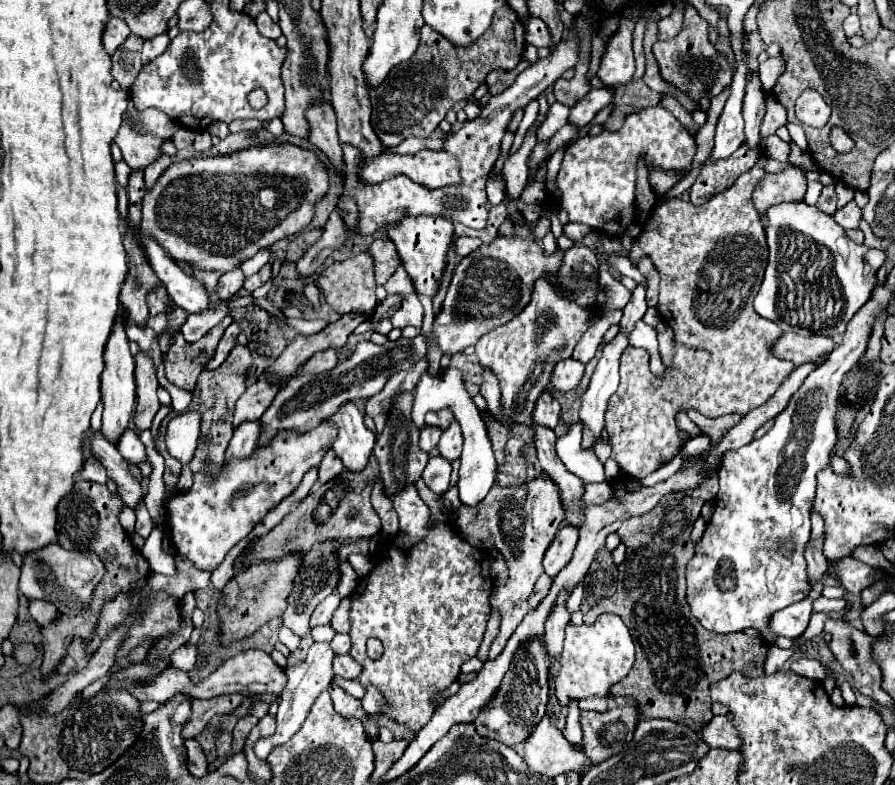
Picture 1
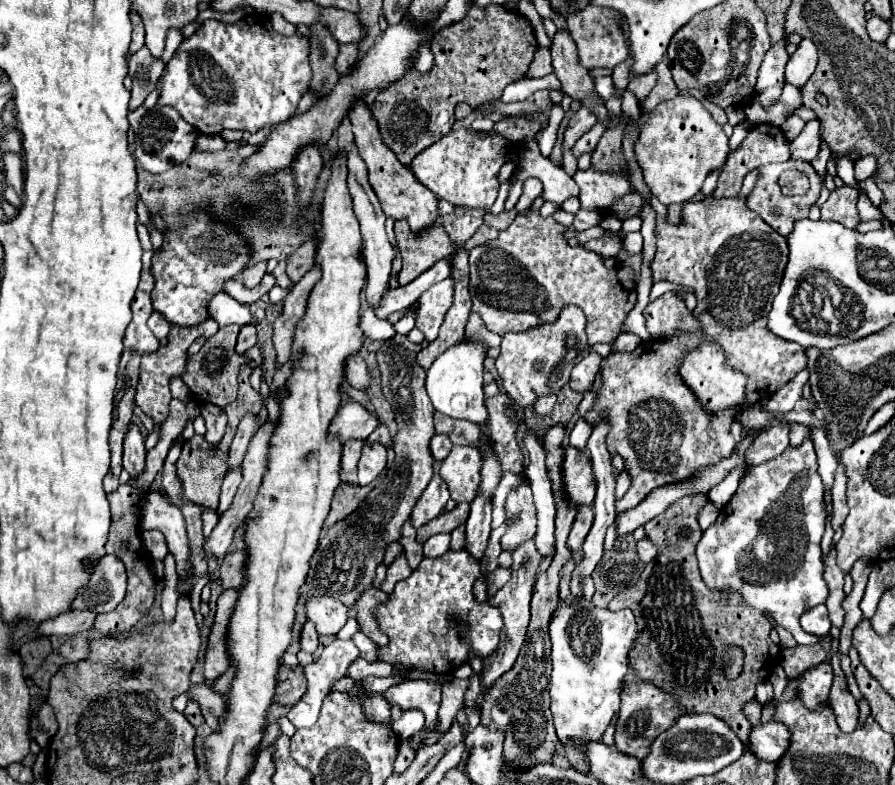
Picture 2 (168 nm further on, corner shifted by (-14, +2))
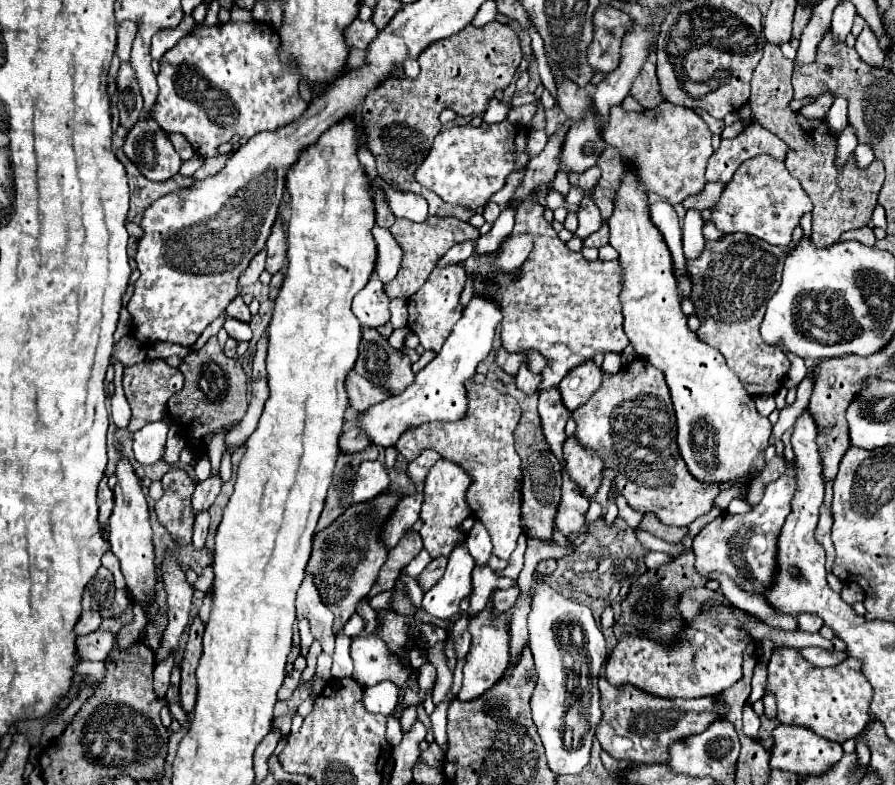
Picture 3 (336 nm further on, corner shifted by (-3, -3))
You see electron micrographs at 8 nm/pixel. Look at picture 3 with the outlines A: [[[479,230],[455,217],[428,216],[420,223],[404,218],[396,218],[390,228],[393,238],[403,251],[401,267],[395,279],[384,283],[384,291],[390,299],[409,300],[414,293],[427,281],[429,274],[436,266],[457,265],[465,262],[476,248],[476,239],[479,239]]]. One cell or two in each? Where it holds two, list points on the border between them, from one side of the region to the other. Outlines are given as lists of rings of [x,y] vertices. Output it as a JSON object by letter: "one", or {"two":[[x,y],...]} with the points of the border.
{"A":{"two":[[474,241],[466,239],[455,244],[436,263],[437,265]]}}

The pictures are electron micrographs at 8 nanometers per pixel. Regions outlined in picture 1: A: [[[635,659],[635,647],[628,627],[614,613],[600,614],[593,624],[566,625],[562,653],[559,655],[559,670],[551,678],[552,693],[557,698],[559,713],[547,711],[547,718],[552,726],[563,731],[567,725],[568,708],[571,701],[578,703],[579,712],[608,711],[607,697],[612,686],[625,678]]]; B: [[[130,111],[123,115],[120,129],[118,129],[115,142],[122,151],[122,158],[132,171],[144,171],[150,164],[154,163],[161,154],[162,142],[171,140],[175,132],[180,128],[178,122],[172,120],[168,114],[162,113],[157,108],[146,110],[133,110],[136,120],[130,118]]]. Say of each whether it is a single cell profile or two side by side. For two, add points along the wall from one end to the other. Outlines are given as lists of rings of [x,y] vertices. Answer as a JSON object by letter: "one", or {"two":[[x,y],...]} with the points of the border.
{"A":{"two":[[606,697],[585,697],[577,702]]},"B":"one"}

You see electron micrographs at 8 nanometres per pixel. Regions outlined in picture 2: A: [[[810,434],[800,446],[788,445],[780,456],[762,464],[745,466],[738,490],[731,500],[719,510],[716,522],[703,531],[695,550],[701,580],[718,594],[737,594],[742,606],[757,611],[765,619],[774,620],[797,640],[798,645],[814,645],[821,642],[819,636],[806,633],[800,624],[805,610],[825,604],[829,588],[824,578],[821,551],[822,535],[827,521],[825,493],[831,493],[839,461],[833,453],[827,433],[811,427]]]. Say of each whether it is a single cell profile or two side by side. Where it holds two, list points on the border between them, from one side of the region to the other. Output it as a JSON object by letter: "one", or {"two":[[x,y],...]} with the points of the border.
{"A":{"two":[[810,432],[817,460],[817,471],[826,491]]}}

